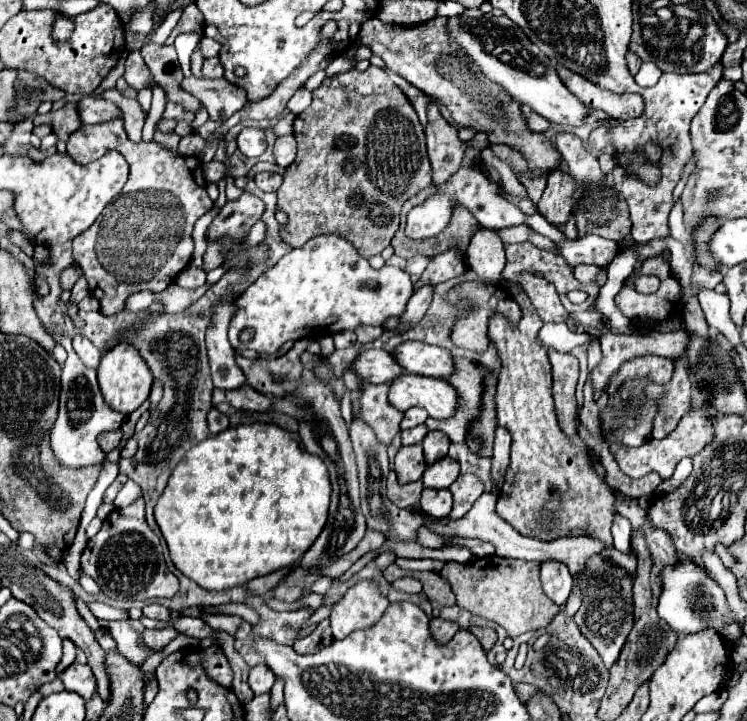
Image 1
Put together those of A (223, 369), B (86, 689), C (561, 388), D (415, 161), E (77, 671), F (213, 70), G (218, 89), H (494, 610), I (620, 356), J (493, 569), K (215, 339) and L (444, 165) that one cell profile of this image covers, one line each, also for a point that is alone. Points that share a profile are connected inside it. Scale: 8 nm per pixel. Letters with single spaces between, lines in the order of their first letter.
A K
B E
C
D
F
G
H J
I
L

